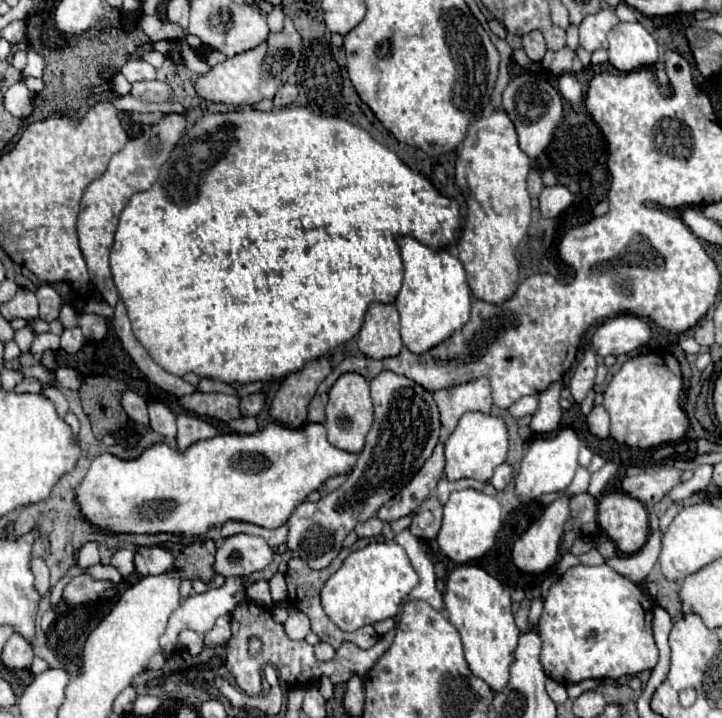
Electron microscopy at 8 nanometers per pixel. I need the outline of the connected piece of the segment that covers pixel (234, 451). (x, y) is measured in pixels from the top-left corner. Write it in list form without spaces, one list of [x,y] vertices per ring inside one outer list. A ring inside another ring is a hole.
[[[271,423],[263,431],[251,435],[225,433],[213,439],[197,441],[185,451],[171,449],[161,441],[143,449],[135,459],[121,459],[113,453],[103,453],[93,459],[85,479],[75,489],[75,499],[79,503],[81,515],[93,527],[109,535],[171,533],[197,537],[205,535],[211,527],[223,525],[227,521],[245,521],[273,529],[283,525],[293,509],[303,503],[311,491],[317,491],[327,477],[349,473],[355,465],[355,459],[355,455],[335,449],[327,441],[325,427],[321,423],[307,423],[299,431],[287,429],[279,423]]]

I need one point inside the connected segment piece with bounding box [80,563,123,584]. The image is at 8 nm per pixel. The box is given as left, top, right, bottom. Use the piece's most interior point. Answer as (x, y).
(99, 571)

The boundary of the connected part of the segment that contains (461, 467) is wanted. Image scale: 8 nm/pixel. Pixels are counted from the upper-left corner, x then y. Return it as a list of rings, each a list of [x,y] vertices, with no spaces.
[[[465,413],[459,419],[457,429],[445,441],[445,477],[449,481],[457,479],[477,479],[487,483],[493,471],[507,459],[507,427],[499,417],[483,413]]]

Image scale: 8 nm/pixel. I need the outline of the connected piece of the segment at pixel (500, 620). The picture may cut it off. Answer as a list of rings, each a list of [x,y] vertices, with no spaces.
[[[477,565],[455,567],[447,579],[445,607],[449,611],[449,621],[461,633],[465,659],[471,673],[483,679],[495,693],[503,691],[509,681],[511,653],[517,645],[519,629],[511,613],[509,589],[487,571]]]

